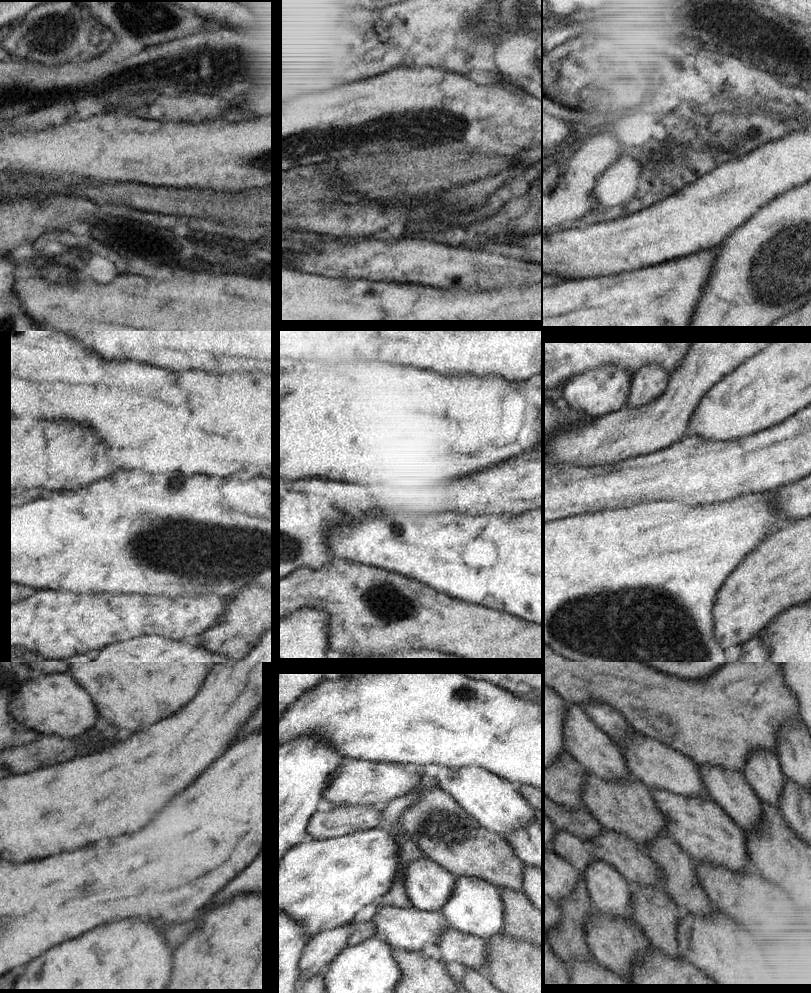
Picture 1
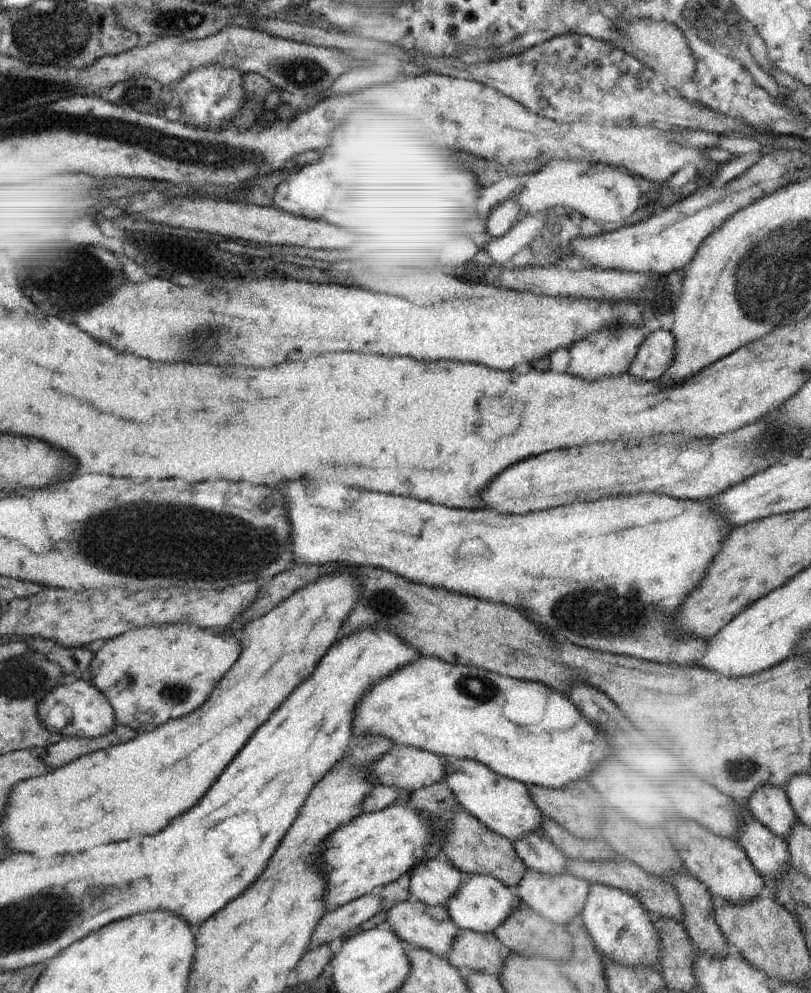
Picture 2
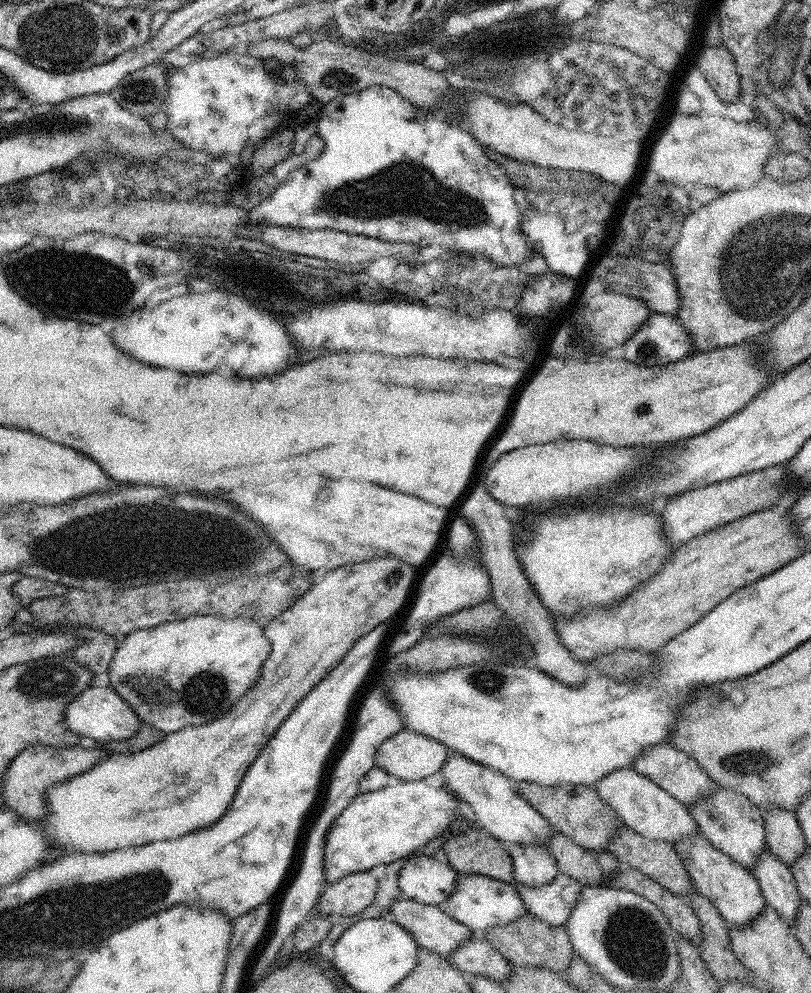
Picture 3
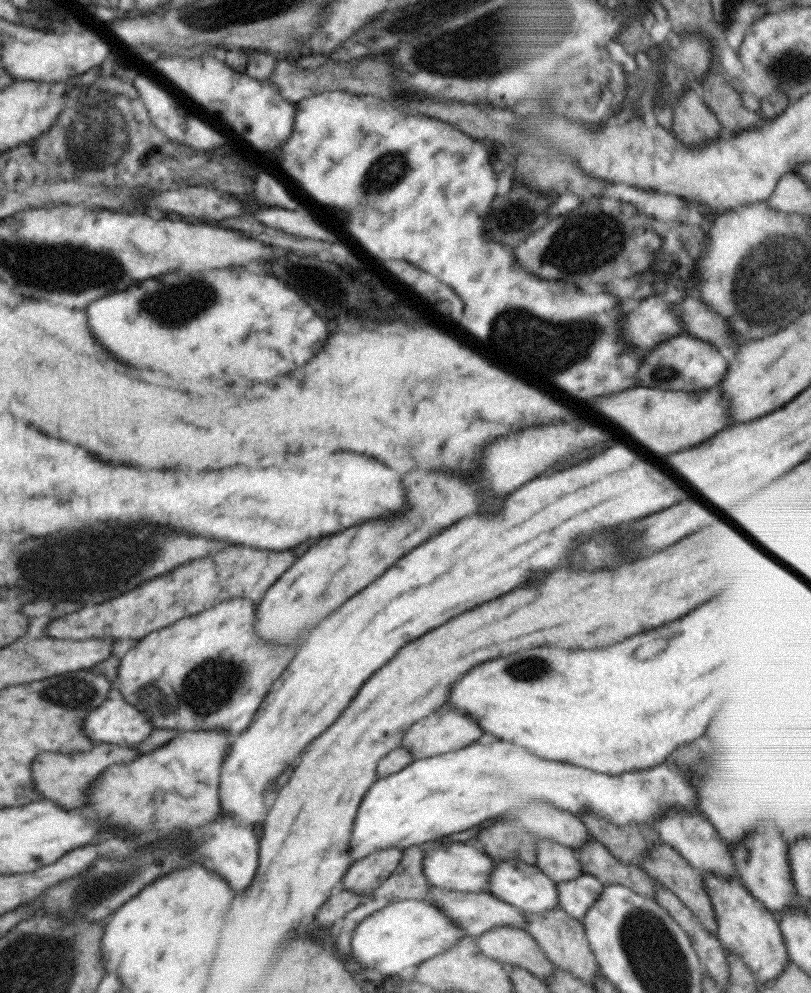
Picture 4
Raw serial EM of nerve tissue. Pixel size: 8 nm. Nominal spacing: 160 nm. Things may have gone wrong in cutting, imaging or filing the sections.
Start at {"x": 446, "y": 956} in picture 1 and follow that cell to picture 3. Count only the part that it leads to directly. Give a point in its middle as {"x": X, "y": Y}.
{"x": 475, "y": 957}

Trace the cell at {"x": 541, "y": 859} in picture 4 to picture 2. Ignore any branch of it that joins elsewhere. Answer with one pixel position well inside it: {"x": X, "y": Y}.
{"x": 536, "y": 851}

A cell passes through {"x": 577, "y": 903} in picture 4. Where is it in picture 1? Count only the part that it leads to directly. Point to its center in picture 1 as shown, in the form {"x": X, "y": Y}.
{"x": 550, "y": 875}

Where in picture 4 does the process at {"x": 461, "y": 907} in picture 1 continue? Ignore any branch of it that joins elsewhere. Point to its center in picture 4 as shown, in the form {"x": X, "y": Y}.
{"x": 522, "y": 885}

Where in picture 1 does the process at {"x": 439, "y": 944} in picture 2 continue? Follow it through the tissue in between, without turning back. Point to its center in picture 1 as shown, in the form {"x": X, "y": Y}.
{"x": 402, "y": 929}

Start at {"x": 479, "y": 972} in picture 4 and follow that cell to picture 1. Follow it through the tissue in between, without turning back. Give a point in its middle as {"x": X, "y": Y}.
{"x": 423, "y": 980}

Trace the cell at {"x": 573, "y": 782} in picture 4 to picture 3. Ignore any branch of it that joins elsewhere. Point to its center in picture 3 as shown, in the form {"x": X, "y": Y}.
{"x": 388, "y": 825}

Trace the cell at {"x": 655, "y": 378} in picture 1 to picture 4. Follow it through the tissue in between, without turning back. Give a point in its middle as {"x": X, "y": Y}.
{"x": 681, "y": 365}

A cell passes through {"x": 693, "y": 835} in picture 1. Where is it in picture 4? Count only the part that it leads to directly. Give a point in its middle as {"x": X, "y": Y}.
{"x": 746, "y": 929}

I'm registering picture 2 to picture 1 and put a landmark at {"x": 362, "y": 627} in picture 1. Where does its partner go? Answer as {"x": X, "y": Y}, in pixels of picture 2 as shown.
{"x": 353, "y": 632}

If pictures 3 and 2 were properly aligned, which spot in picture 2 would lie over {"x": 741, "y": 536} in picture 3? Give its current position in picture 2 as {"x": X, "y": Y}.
{"x": 750, "y": 541}

